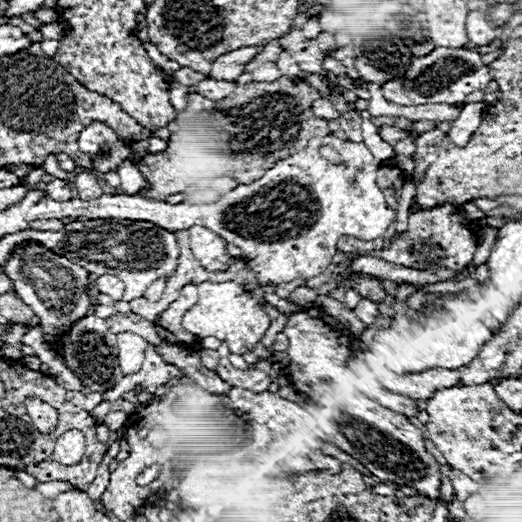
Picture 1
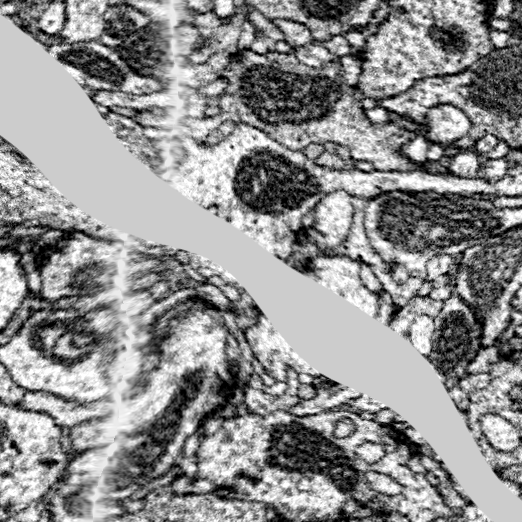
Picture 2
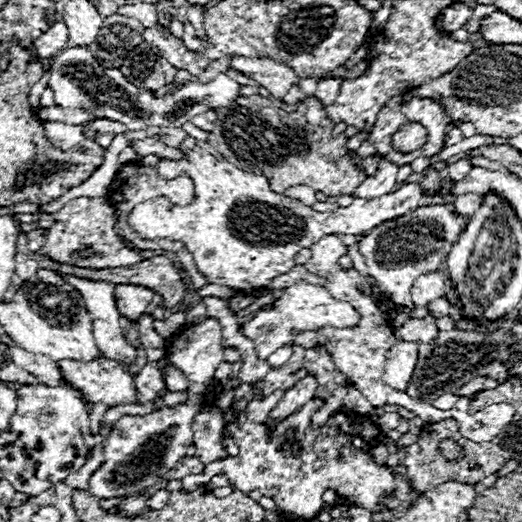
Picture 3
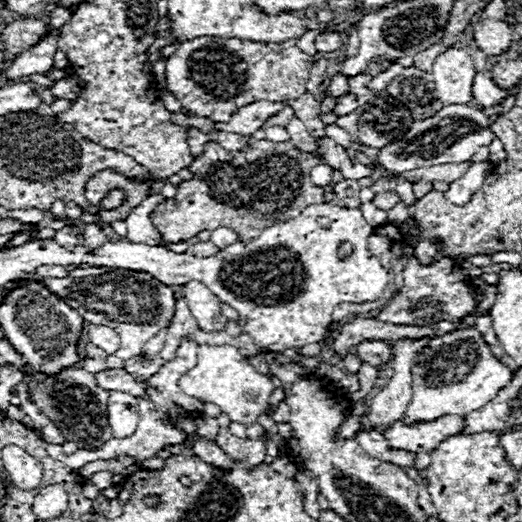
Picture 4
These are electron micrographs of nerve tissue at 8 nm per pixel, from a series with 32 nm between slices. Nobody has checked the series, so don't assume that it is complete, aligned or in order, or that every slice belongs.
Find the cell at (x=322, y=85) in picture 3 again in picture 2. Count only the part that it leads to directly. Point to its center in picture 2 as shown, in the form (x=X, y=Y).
(x=351, y=64)

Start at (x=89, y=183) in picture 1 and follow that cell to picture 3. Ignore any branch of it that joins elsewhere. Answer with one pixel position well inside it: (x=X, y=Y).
(x=431, y=179)

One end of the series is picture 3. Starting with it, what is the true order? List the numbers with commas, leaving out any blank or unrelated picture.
3, 4, 1, 2

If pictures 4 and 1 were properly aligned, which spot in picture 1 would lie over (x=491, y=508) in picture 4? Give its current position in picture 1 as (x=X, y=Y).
(x=496, y=454)

